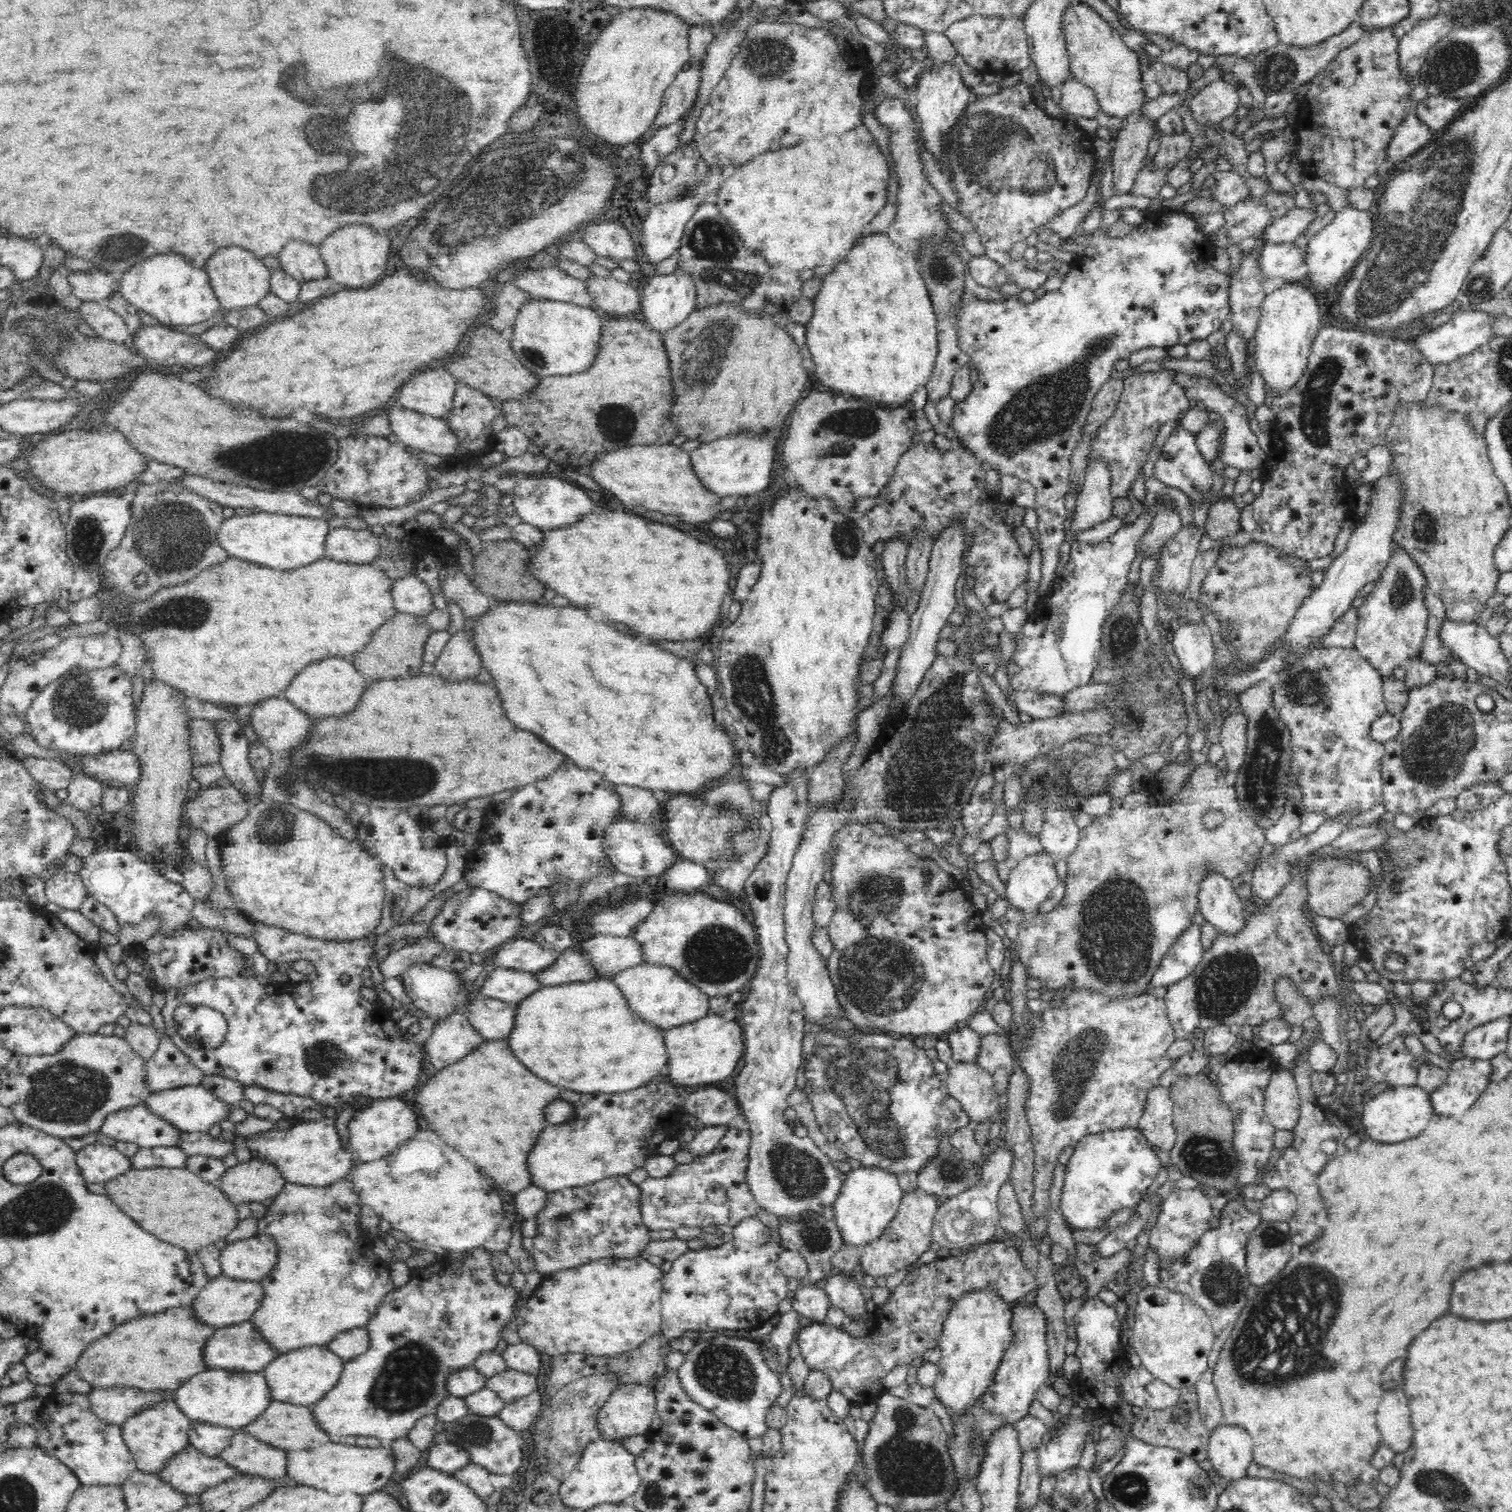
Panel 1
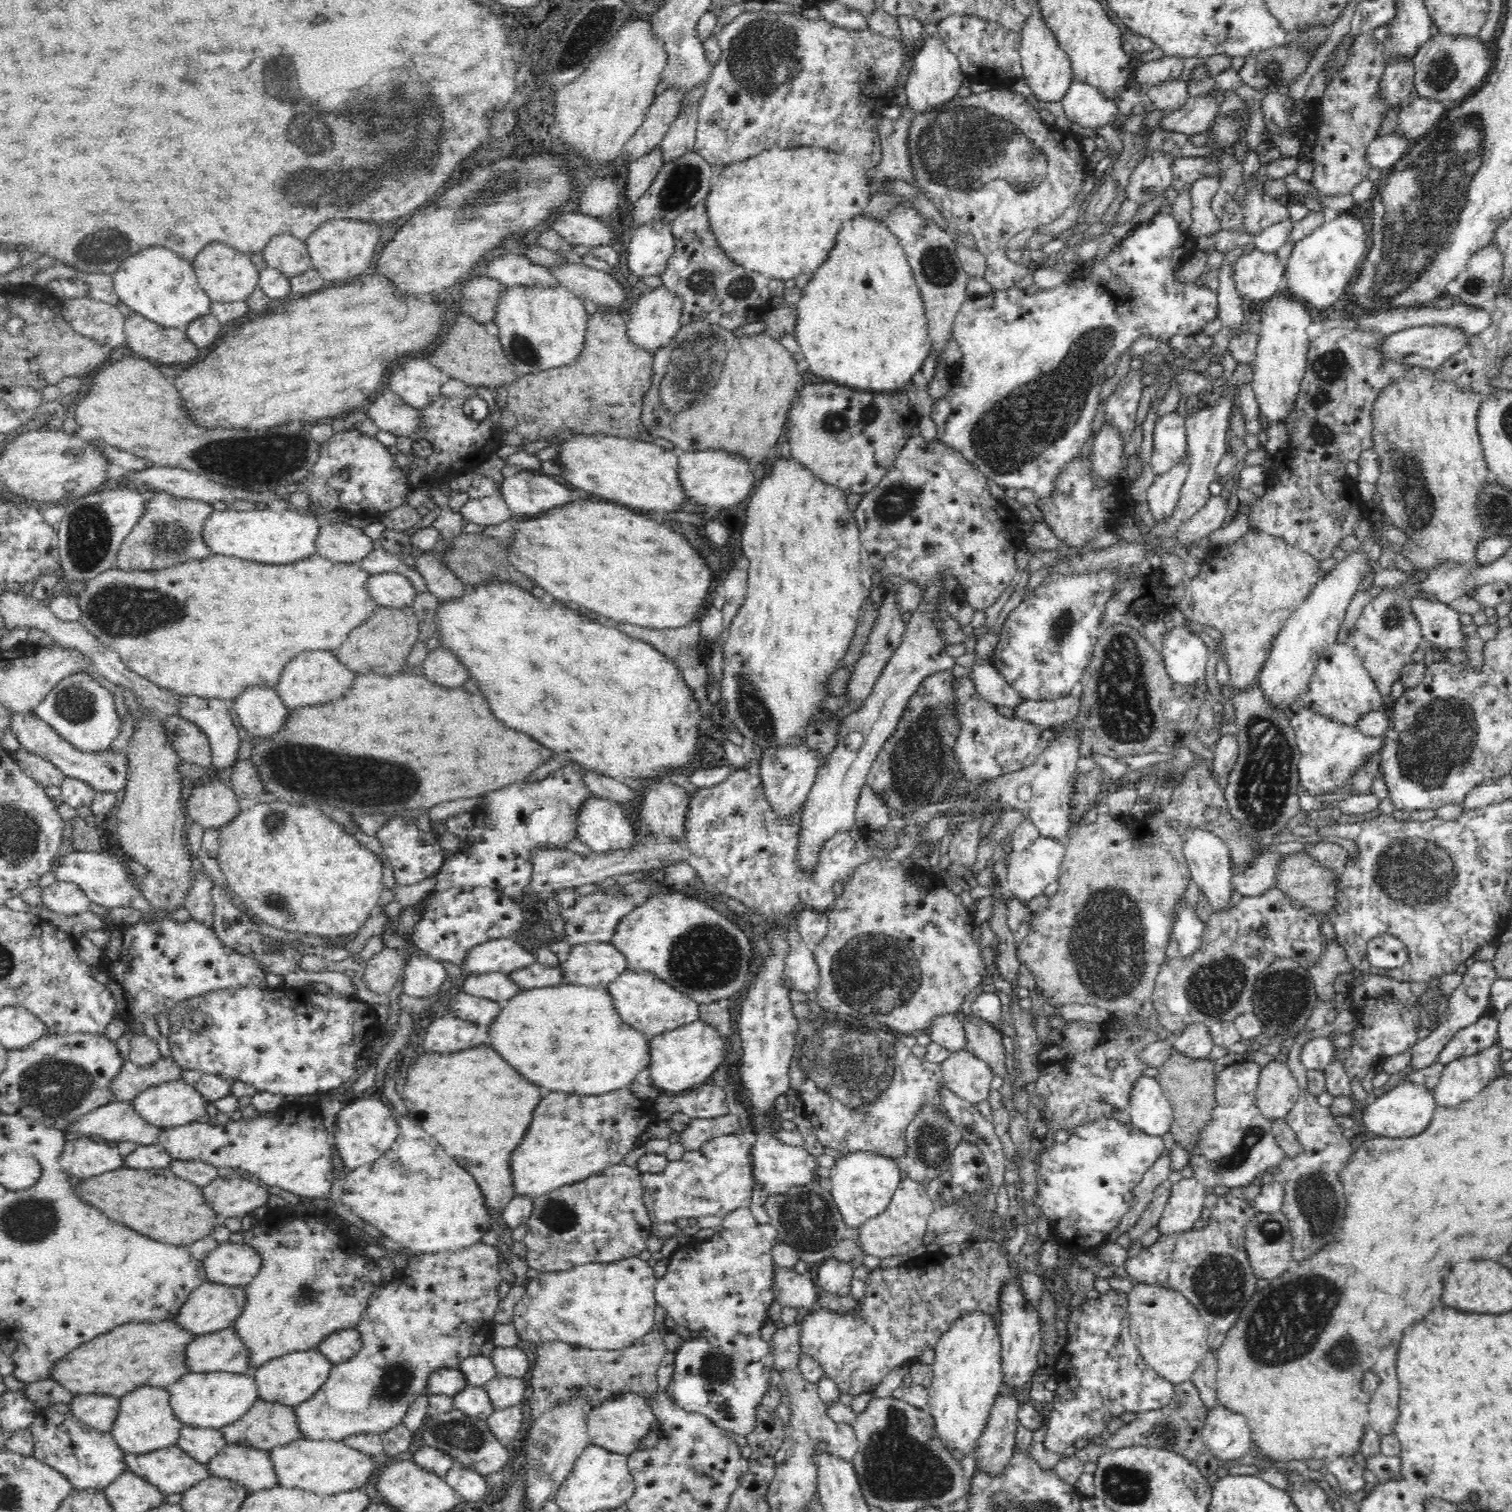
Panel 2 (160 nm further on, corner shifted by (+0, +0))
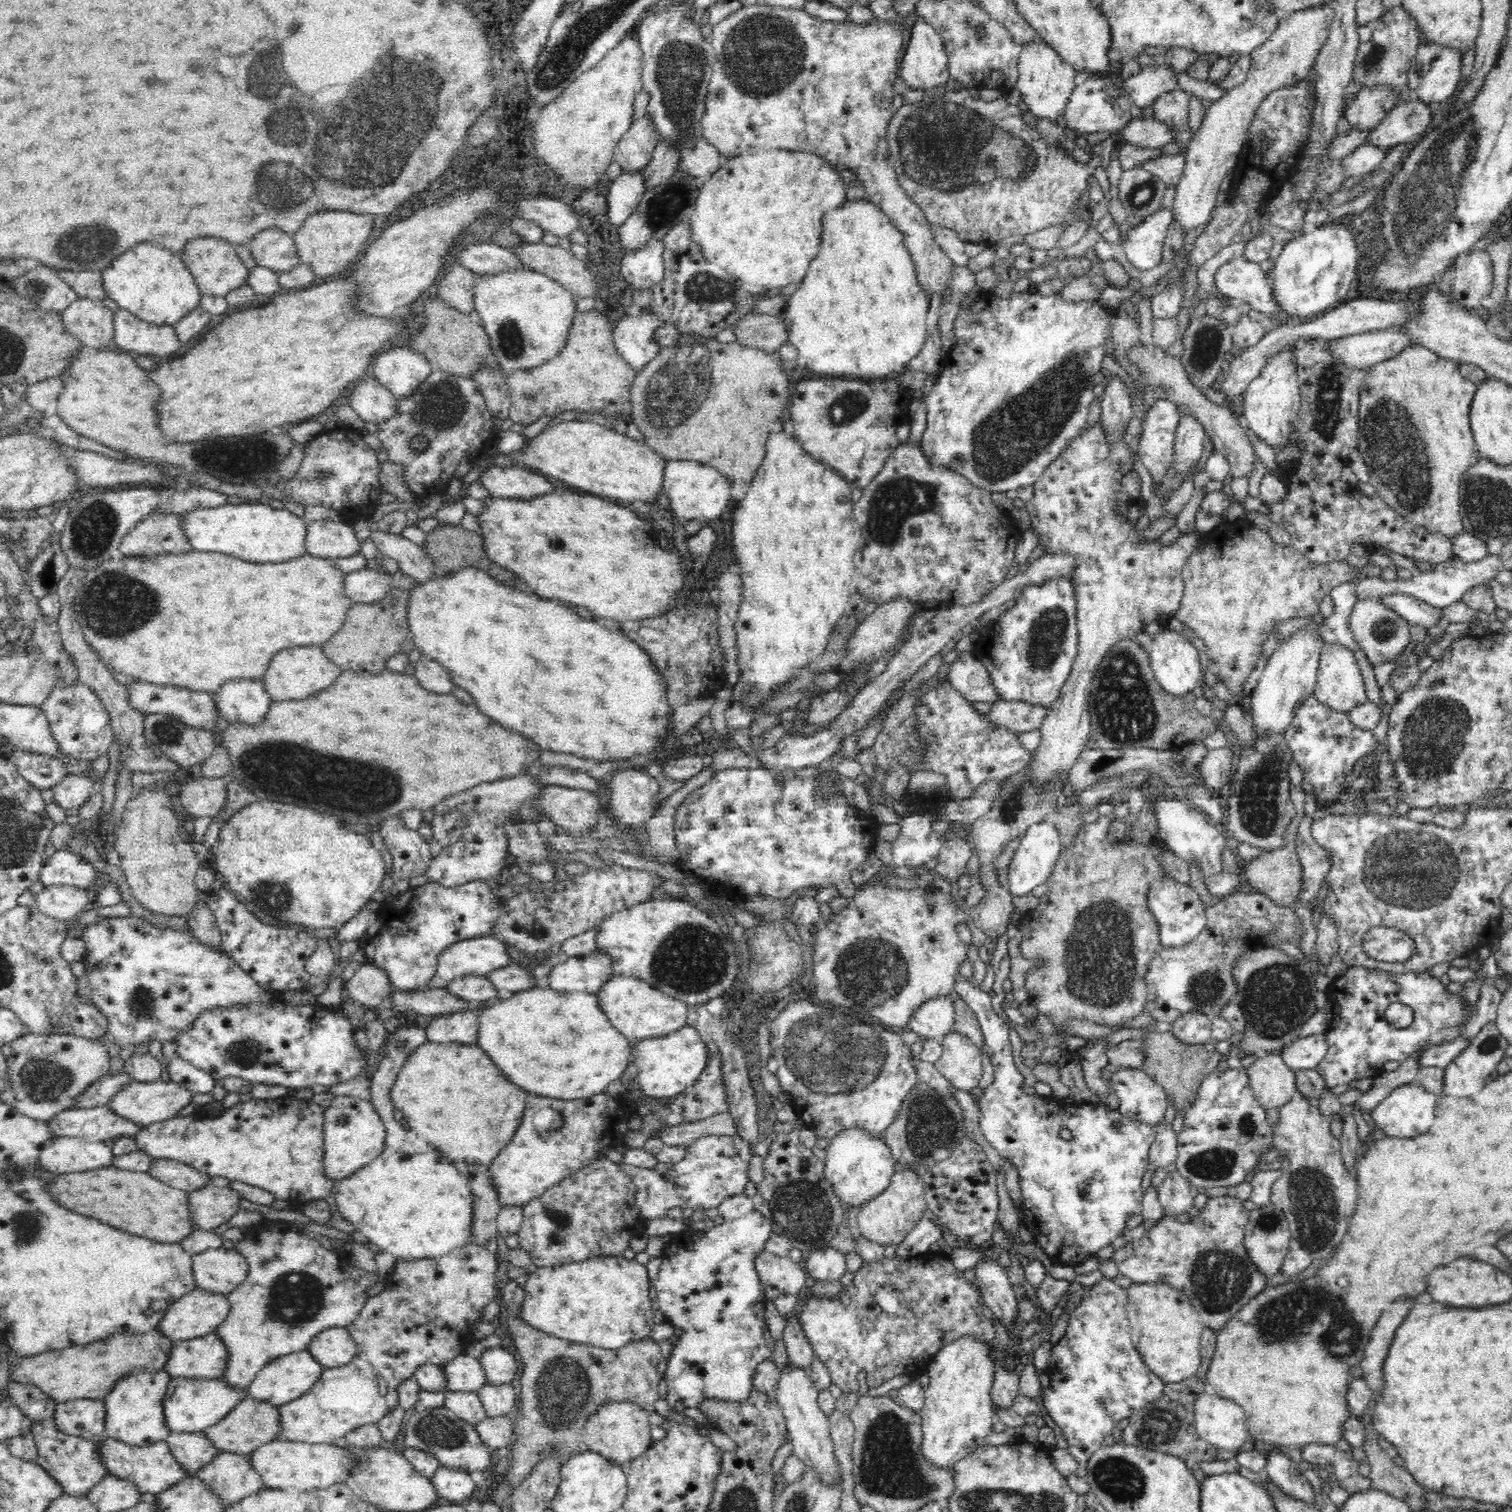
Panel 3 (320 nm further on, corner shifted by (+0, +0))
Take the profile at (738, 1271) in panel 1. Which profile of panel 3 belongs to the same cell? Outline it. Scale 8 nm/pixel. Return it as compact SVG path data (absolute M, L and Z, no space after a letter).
M753 1209L750 1214L738 1218L738 1220L724 1221L719 1225L714 1225L708 1231L694 1231L690 1228L675 1234L671 1238L662 1250L661 1257L662 1263L657 1274L657 1277L652 1281L652 1287L656 1289L656 1302L655 1307L661 1314L665 1316L665 1321L674 1325L676 1328L682 1328L682 1334L674 1339L674 1346L669 1356L669 1361L667 1364L667 1369L665 1370L665 1382L667 1384L666 1399L671 1408L682 1412L686 1416L700 1422L704 1427L716 1428L718 1426L718 1421L714 1419L708 1419L704 1414L701 1414L701 1404L704 1401L722 1401L722 1402L746 1402L750 1398L750 1394L754 1390L754 1376L756 1376L756 1368L758 1364L762 1364L764 1360L771 1358L770 1346L766 1344L766 1320L764 1319L764 1308L766 1308L767 1299L765 1298L765 1293L762 1288L762 1279L758 1275L758 1269L756 1269L756 1261L758 1256L764 1252L766 1248L766 1242L769 1241L770 1234L772 1234L773 1228L772 1223L766 1220L763 1214L760 1214L757 1210Z

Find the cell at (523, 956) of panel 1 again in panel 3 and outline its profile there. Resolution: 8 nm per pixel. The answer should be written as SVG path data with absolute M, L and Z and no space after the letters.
M480 937L470 940L462 940L452 944L442 952L438 958L438 968L434 978L425 986L426 989L446 988L454 978L467 977L470 975L487 976L494 970L505 969L512 964L512 958L508 954L508 945L498 937Z

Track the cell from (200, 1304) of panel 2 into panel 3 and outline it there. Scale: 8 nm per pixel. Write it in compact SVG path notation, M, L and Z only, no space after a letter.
M197 1287L166 1310L166 1316L159 1322L158 1329L174 1342L198 1338L205 1334L216 1333L218 1326L229 1317L230 1310L232 1305L229 1294L215 1294Z

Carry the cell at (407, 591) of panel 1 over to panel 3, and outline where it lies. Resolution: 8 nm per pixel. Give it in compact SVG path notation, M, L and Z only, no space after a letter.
M366 569L348 573L345 585L349 598L363 604L384 601L397 588L391 574Z

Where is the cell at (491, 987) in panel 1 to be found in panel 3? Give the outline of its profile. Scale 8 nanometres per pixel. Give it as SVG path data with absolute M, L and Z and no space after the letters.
M470 975L454 978L446 987L454 995L458 995L466 1001L480 1002L480 1000L486 1000L493 1003L500 996L497 986L487 976Z

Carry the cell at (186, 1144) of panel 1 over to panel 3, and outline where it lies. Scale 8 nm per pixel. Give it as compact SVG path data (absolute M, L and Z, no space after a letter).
M291 1093L276 1100L250 1100L223 1109L218 1115L208 1118L188 1115L156 1122L140 1130L135 1139L138 1149L150 1154L154 1159L164 1158L186 1163L213 1176L221 1176L230 1181L246 1182L271 1192L276 1199L301 1206L313 1200L324 1199L332 1192L334 1180L325 1171L324 1147L325 1109L312 1099L296 1099Z

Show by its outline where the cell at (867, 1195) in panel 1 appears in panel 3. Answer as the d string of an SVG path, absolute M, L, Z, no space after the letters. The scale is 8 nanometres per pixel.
M850 1129L829 1141L826 1148L825 1177L845 1208L861 1207L880 1196L898 1169L891 1149L882 1138L872 1138L863 1130Z

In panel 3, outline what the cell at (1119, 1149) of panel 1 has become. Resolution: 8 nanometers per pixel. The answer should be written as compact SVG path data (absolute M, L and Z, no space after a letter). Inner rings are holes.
M966 979L958 982L955 992L977 1016L984 1032L985 1044L994 1051L991 1063L995 1080L984 1090L984 1095L979 1100L979 1127L986 1140L998 1151L1002 1161L1006 1159L1016 1167L1022 1193L1022 1221L1034 1237L1034 1242L1052 1262L1071 1267L1080 1265L1123 1234L1130 1216L1142 1214L1142 1178L1146 1174L1151 1147L1156 1142L1156 1128L1126 1118L1119 1110L1113 1111L1101 1102L1074 1102L1070 1107L1066 1107L1064 1100L1053 1095L1042 1097L1024 1093L1025 1079L1014 1063L1008 1034L1010 1028L994 1012L989 992L972 986ZM1062 1128L1070 1130L1071 1140L1063 1140L1060 1137Z

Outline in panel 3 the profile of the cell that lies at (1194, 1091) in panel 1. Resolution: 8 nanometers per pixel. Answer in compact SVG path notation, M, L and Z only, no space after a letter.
M1152 1028L1146 1030L1143 1039L1147 1040L1147 1058L1141 1068L1148 1077L1162 1086L1175 1110L1185 1117L1186 1112L1194 1106L1204 1080L1217 1069L1223 1056L1217 1052L1214 1040L1206 1045L1184 1045L1170 1031L1157 1033Z

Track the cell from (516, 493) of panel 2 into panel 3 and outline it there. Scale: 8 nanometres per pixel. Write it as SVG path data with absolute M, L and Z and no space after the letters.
M490 465L478 480L491 496L510 498L512 501L532 501L557 490L545 475L521 465Z

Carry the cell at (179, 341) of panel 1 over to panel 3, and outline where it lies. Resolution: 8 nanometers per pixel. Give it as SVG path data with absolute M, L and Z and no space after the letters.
M118 309L114 314L114 343L119 348L132 352L135 356L156 356L168 360L182 352L183 343L176 333L174 326L155 325L142 320L140 317L132 314L129 310Z

